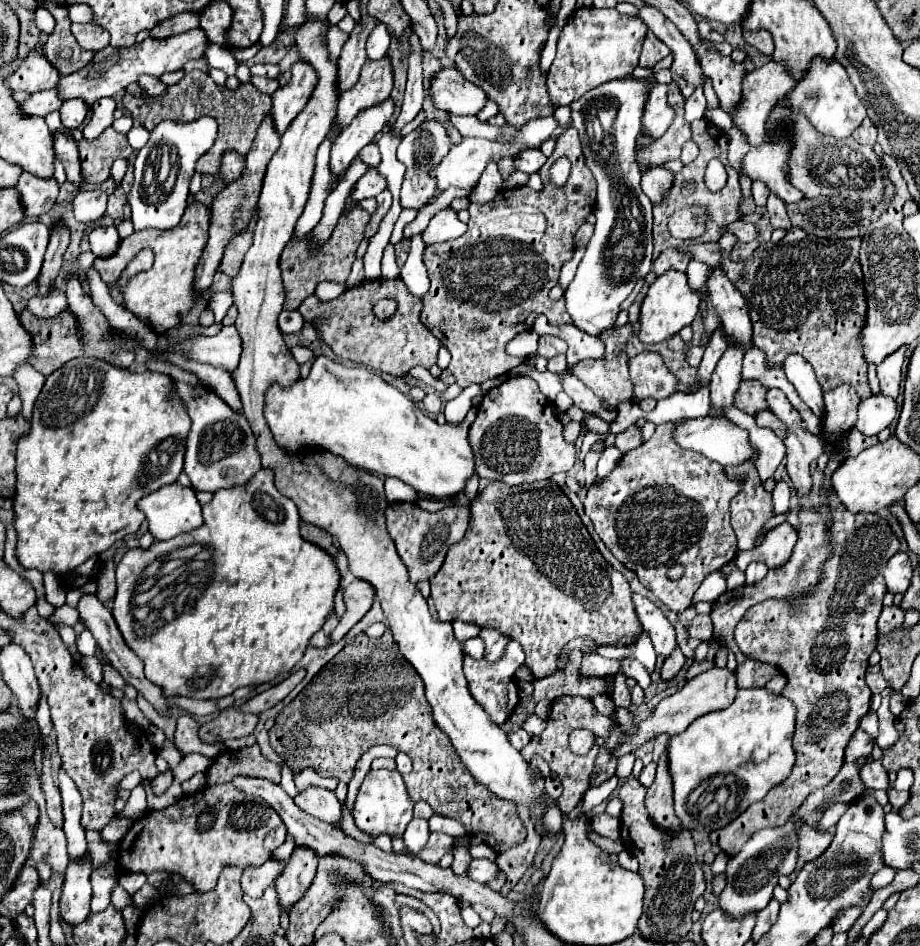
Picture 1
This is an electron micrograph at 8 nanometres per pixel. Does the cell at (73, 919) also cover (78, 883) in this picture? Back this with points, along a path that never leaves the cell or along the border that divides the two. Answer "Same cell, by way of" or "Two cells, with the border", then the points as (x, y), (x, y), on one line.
Same cell, by way of (78, 903)

